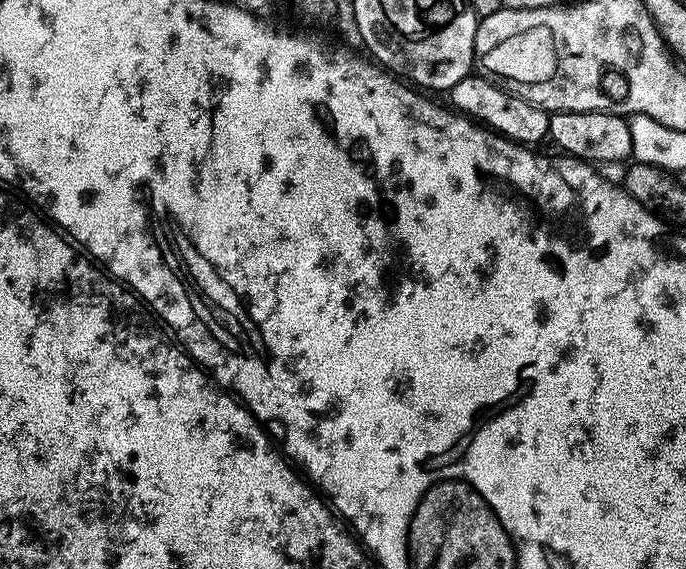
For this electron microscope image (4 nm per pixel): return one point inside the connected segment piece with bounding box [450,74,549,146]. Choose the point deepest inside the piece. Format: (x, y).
(492, 105)

